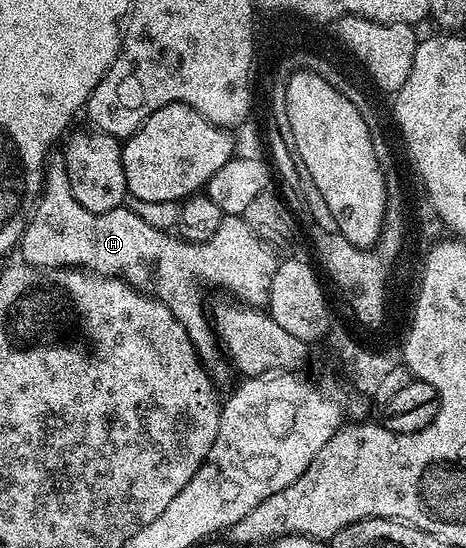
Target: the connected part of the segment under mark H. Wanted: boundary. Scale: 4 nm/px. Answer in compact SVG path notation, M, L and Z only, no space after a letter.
M52 154L47 158L47 167L43 173L43 191L35 202L30 213L27 229L23 232L21 249L22 259L35 268L81 268L95 272L99 276L113 276L116 280L124 280L133 288L154 296L185 326L189 338L193 342L199 359L207 366L212 380L222 382L229 373L229 364L221 351L221 345L213 331L212 321L203 313L203 284L211 288L224 288L228 297L249 308L263 308L270 301L273 274L277 256L255 237L253 230L244 222L242 216L224 215L221 226L217 226L217 234L205 242L191 244L175 234L168 234L161 229L149 226L133 212L120 206L108 212L90 212L73 198L69 186L69 174L62 155Z

